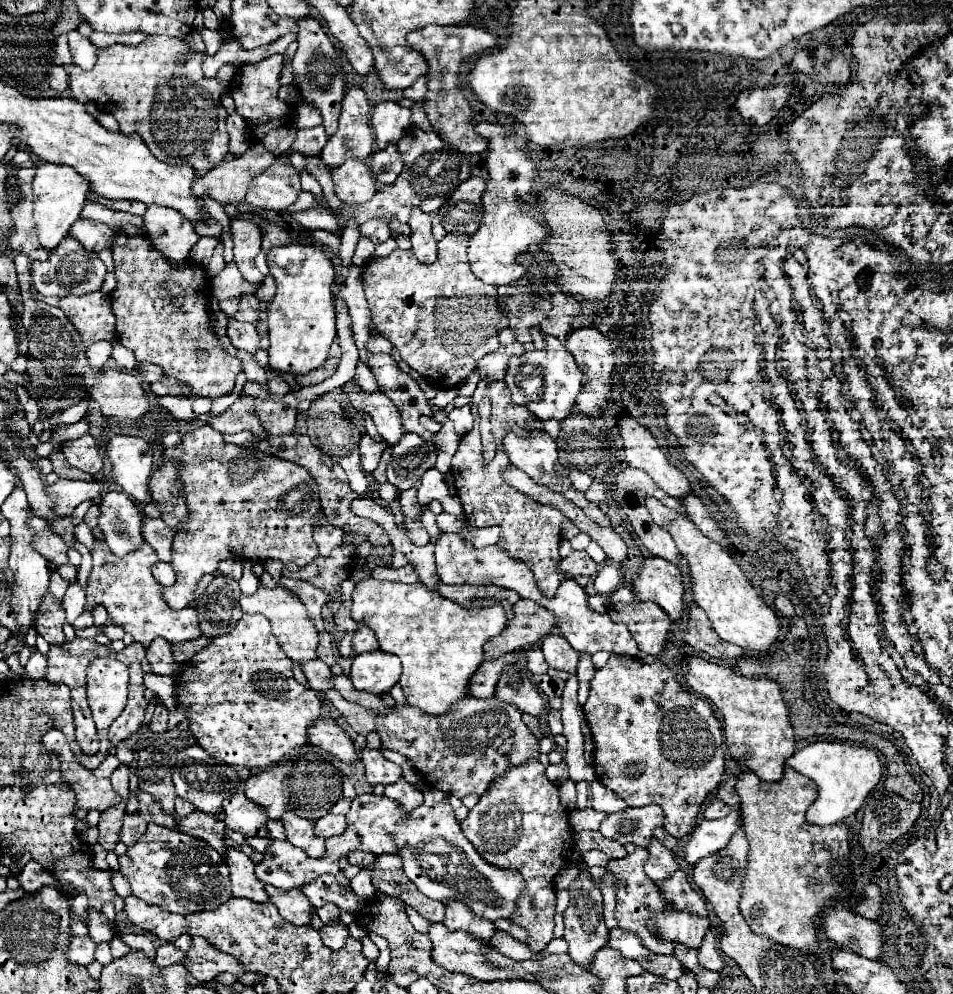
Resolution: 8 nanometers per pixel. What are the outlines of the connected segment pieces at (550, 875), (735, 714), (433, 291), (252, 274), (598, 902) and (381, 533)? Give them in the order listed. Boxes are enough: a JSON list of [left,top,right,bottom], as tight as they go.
[[462,759,574,953],[686,657,796,781],[362,233,508,387],[232,219,264,283],[564,869,608,969],[244,433,392,547]]

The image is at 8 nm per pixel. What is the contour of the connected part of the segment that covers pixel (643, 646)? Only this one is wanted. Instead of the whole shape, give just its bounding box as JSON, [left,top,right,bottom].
[608,603,672,655]

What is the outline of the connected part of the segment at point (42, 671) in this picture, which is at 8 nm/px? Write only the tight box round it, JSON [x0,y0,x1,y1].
[24,649,46,679]

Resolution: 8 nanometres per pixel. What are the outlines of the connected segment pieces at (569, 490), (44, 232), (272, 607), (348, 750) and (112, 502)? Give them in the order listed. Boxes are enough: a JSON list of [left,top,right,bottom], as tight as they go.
[[504,429,612,527],[32,163,90,249],[240,587,318,665],[310,717,358,765],[98,493,144,557]]

